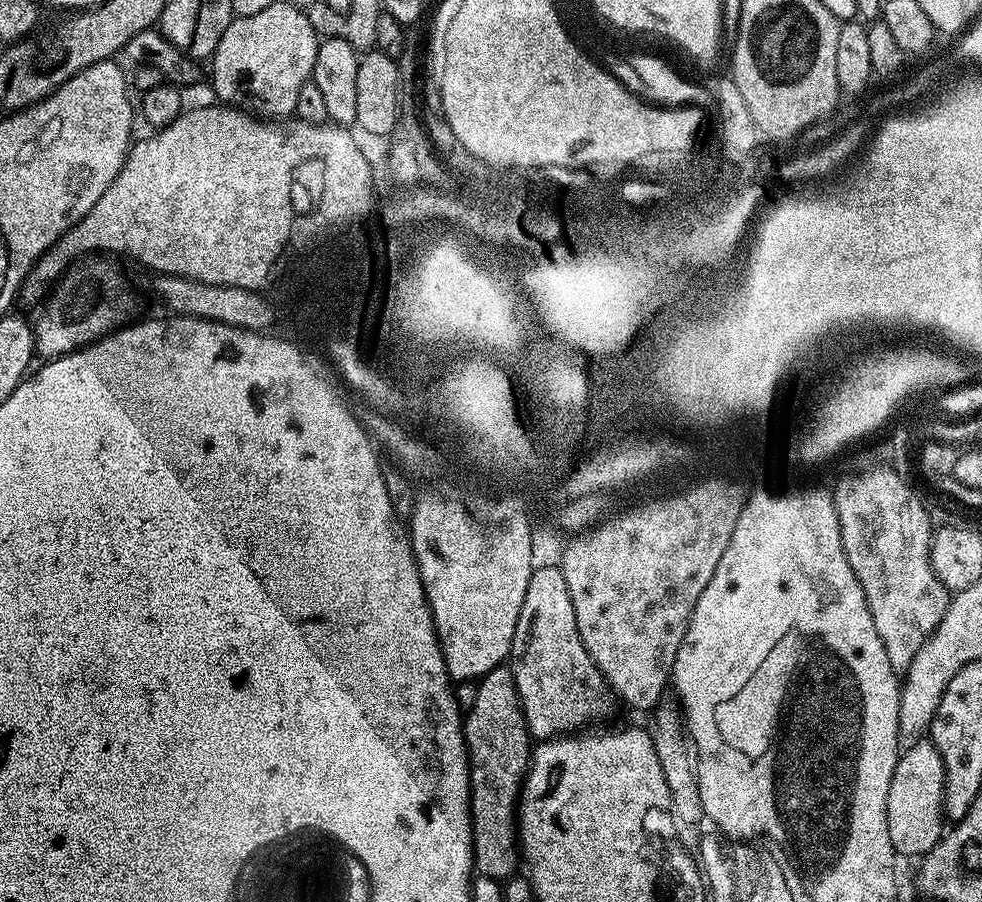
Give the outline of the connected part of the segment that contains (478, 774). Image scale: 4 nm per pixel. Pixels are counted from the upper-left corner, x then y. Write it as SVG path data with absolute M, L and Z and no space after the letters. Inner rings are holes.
M501 666L480 677L478 699L462 723L470 765L468 812L472 816L472 863L479 875L503 882L517 871L516 810L530 759L528 727L511 667Z

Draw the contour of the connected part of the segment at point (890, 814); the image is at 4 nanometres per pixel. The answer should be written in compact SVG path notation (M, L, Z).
M931 739L913 740L901 751L890 778L886 822L890 830L892 851L901 857L922 858L944 835L944 763L942 754L938 754Z

